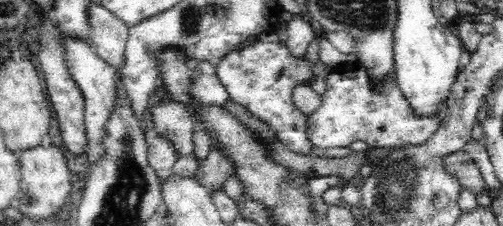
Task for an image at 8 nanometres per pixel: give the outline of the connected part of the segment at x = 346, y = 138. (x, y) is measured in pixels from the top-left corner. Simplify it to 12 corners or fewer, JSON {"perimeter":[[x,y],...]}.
{"perimeter":[[329,73],[306,122],[314,146],[421,145],[446,106],[417,116],[394,74]]}

